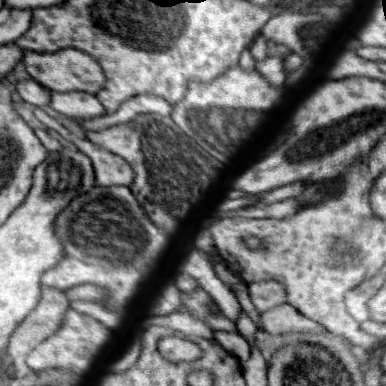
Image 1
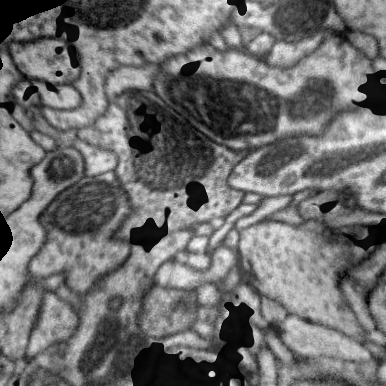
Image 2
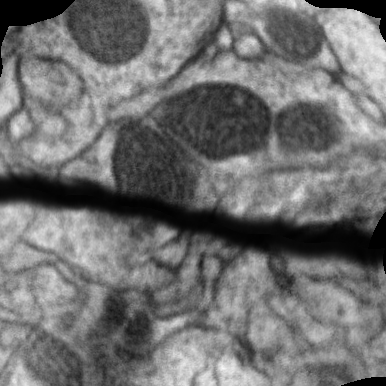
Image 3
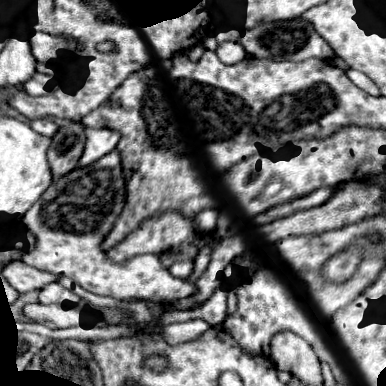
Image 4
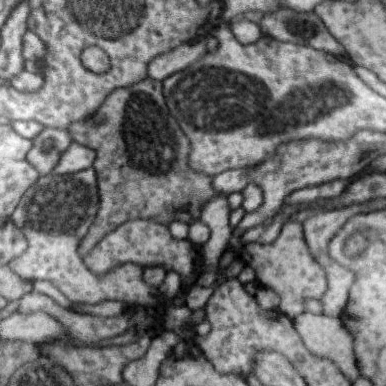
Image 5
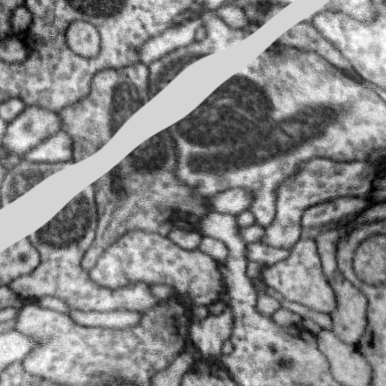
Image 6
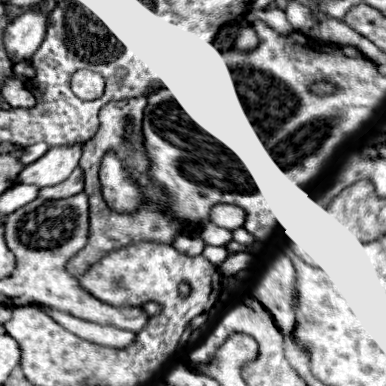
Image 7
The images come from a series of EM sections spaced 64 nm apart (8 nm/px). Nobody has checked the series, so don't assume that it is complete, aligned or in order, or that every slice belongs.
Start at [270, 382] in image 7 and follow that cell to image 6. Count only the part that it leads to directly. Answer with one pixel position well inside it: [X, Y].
[258, 342]

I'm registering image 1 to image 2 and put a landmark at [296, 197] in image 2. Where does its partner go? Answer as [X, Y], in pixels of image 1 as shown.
[286, 192]

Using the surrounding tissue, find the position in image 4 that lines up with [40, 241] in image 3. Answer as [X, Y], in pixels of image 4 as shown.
[49, 266]

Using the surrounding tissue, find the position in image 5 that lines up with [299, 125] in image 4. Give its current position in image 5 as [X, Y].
[315, 119]

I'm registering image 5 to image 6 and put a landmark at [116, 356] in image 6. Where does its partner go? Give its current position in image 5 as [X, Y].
[97, 344]

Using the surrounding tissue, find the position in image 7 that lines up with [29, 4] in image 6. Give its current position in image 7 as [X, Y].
[37, 60]

